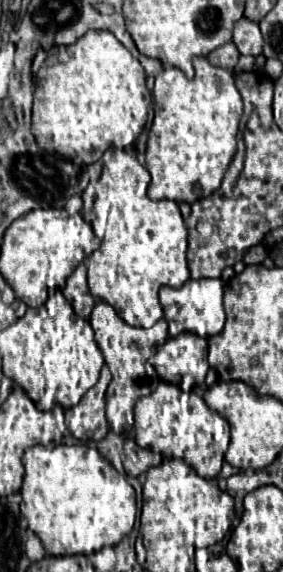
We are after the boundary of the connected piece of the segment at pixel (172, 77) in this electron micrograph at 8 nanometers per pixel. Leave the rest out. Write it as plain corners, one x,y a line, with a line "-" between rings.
200,56
200,58
196,60
196,78
194,78
194,80
188,80
188,78
184,76
184,72
178,70
178,68
166,68
162,74
156,76
154,102
156,102
156,106
154,106
154,112
156,112
156,114
154,114
154,122
152,122
152,128
150,128
150,137
148,133
146,146
146,168
148,168
150,176
152,176
152,182
150,182
150,186
148,186
148,196
150,196
152,200
168,198
168,200
174,200
174,202
188,202
188,204
192,204
192,202
196,202
196,200
202,200
202,198
214,194
214,192
220,188
220,182
222,182
222,178
224,178
224,174
226,174
226,170
228,170
228,166
230,166
230,162
232,162
232,158
234,158
234,154
236,154
238,126
240,116
242,116
242,98
240,98
240,94
238,94
238,90
236,90
232,70
220,68
220,66
212,66
212,64
208,62
208,58
204,58
204,56

